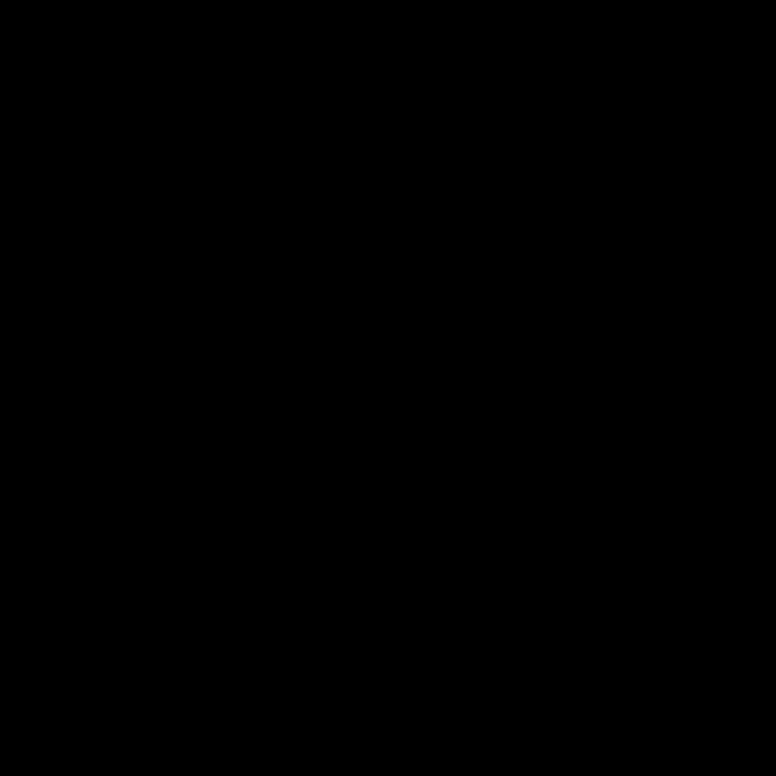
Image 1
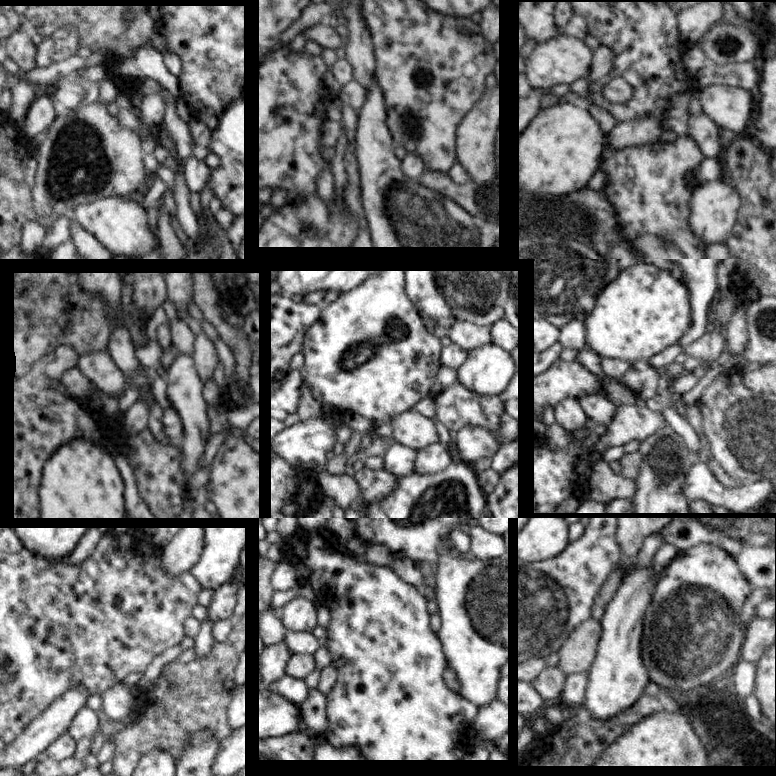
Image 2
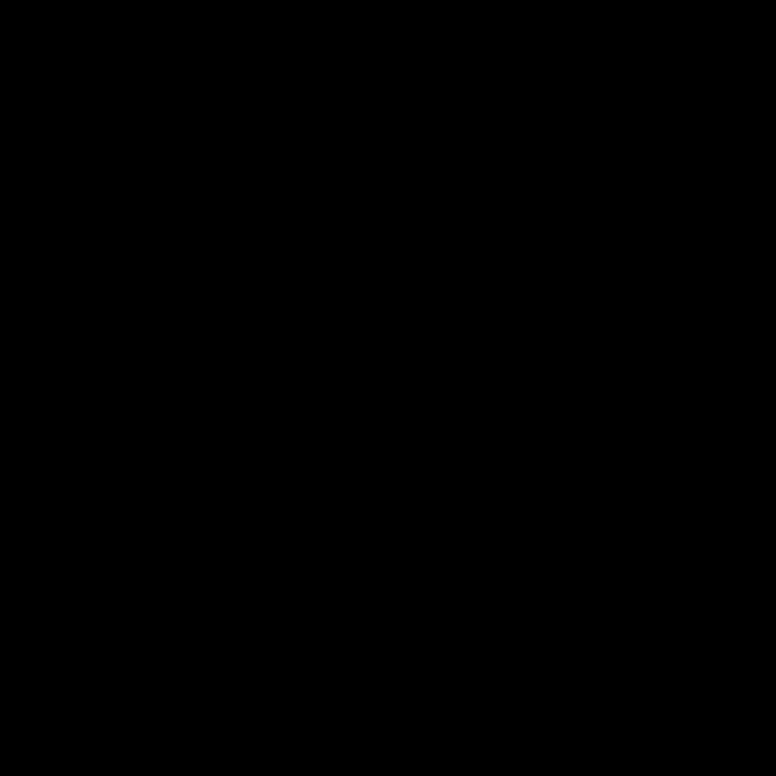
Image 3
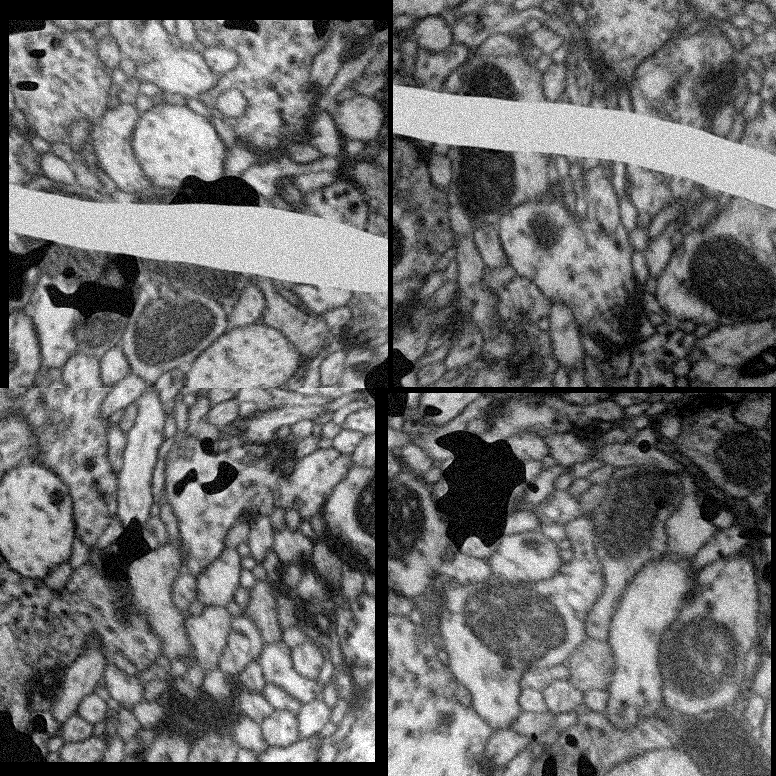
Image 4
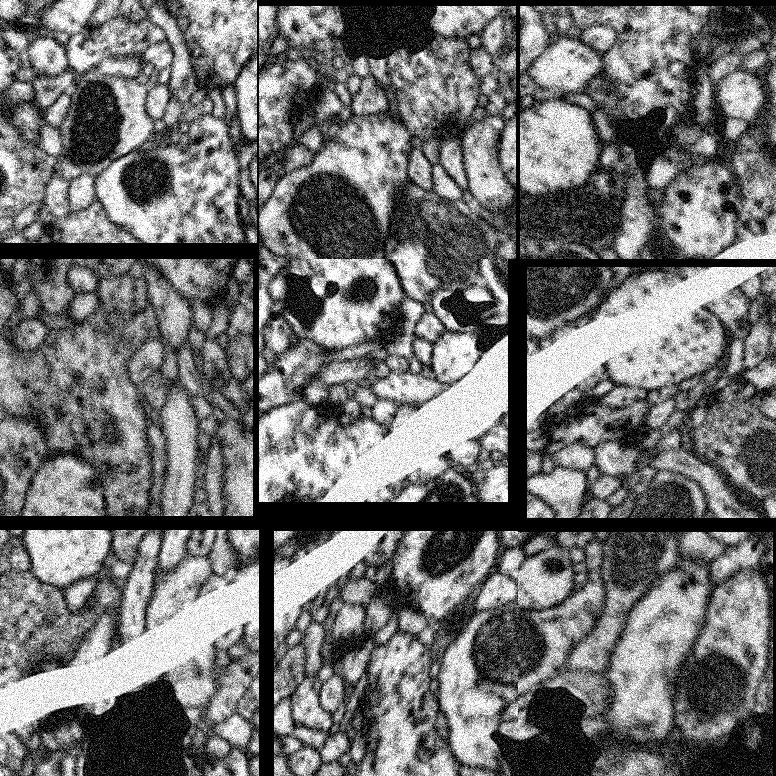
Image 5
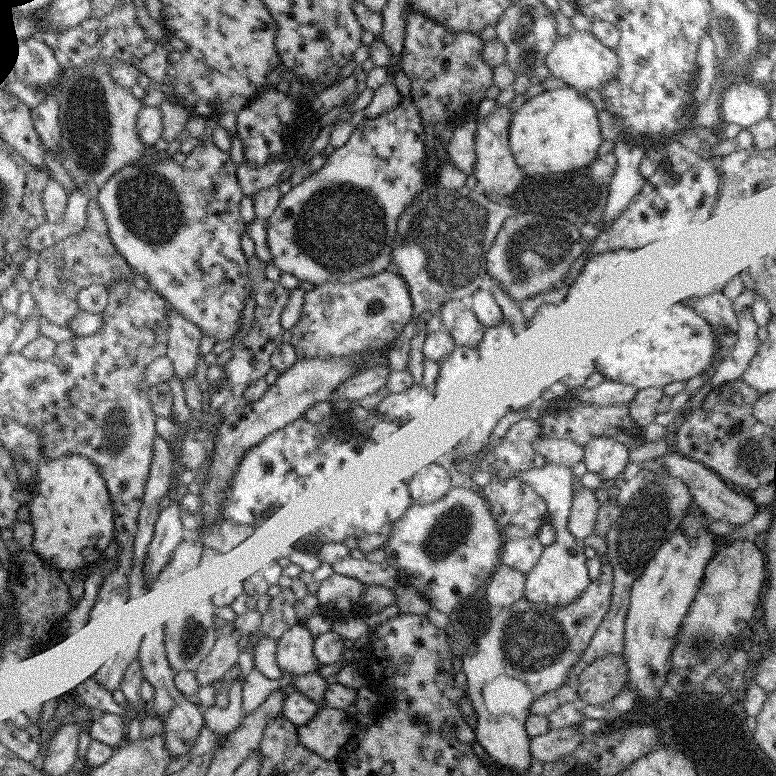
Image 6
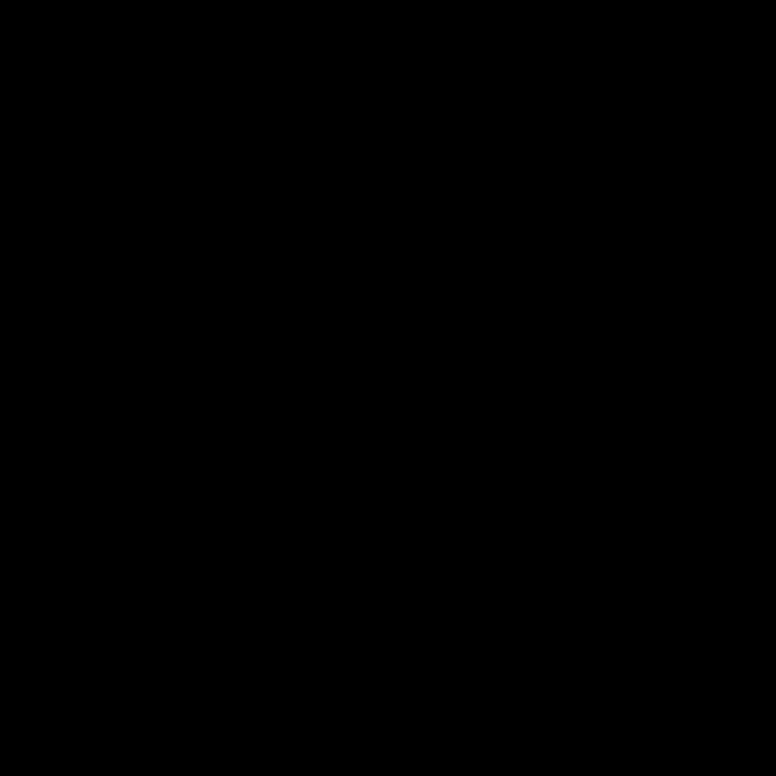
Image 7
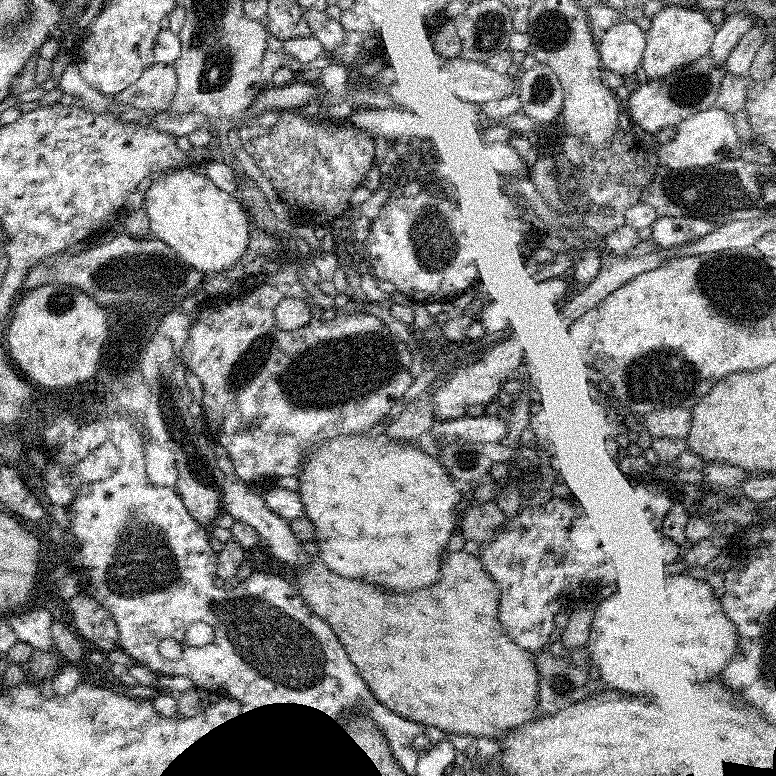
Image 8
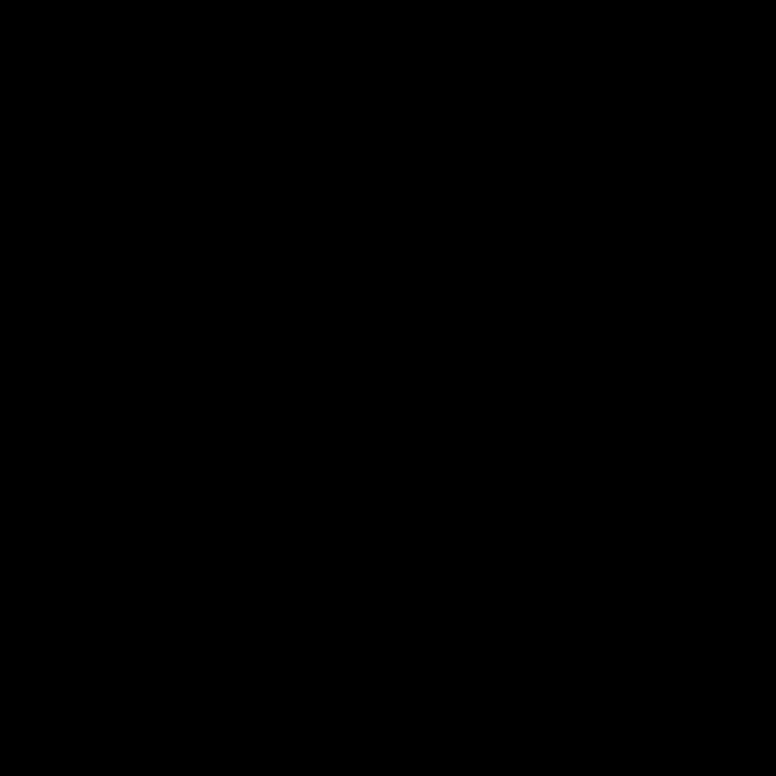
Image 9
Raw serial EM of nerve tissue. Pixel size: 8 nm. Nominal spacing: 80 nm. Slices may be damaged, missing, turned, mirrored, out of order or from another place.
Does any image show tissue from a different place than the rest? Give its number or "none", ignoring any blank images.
8

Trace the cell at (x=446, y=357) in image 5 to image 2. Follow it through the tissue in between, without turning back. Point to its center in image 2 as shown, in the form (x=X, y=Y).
(x=489, y=371)

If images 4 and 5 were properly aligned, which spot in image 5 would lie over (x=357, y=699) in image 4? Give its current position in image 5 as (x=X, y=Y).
(x=364, y=733)

